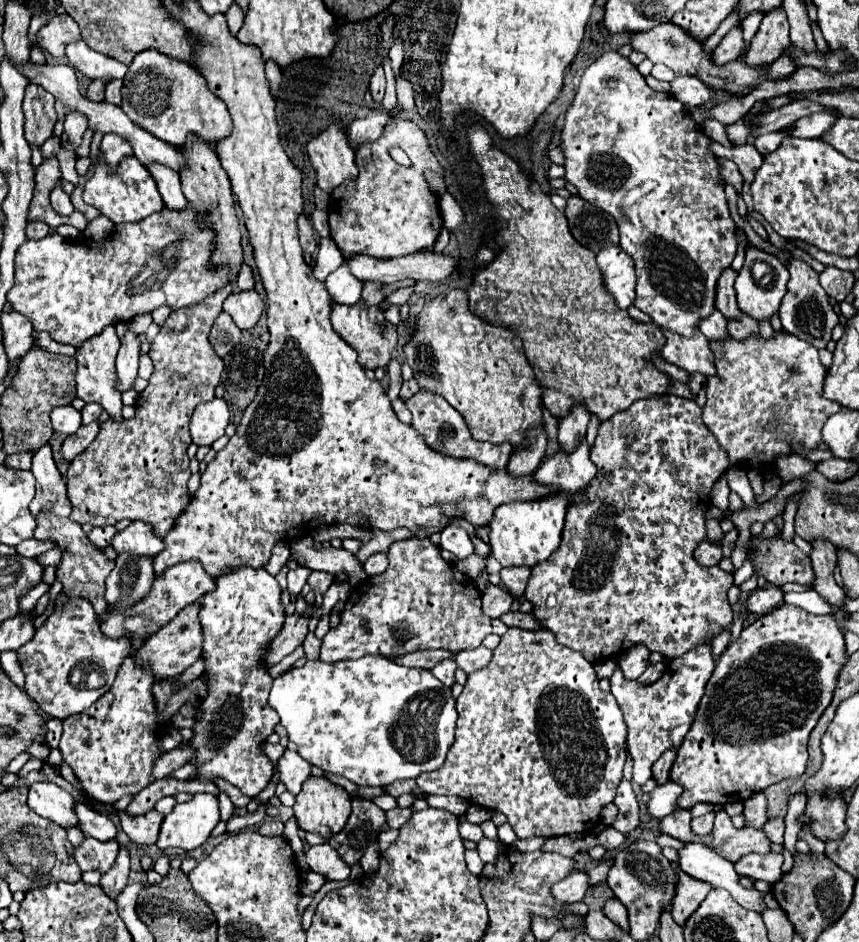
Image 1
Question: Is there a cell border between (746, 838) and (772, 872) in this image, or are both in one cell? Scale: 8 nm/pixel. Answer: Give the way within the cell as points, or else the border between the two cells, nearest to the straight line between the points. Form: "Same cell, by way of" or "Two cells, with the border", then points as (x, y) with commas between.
Two cells, with the border (734, 864), (741, 857), (743, 857), (743, 855), (753, 853), (765, 854), (770, 852)

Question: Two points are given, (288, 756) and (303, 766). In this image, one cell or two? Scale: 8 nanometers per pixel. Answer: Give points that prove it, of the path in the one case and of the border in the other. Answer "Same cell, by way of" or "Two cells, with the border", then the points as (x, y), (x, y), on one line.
Same cell, by way of (296, 762)

